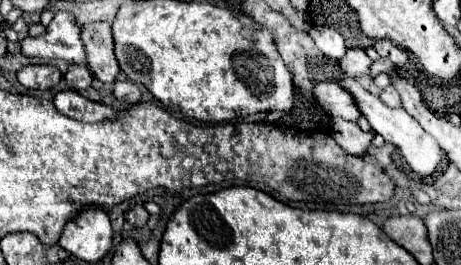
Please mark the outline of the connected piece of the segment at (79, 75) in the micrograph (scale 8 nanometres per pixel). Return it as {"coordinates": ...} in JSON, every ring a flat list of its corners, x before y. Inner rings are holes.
{"coordinates":[[70,65,70,69,64,75,64,79,66,79,66,83,68,83,70,89,80,91,80,93,86,91,90,87,90,83,92,83,90,71,86,67,82,67,82,65]]}

